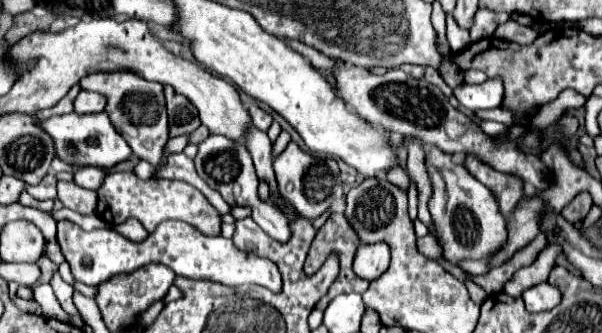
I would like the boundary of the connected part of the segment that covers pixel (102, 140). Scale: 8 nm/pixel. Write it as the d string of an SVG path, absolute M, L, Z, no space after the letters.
M106 112L100 114L64 114L52 116L44 122L36 122L48 136L52 136L56 158L68 162L72 166L98 166L98 168L112 168L118 162L130 158L132 150L128 148L126 140L118 134L118 130L110 124Z

